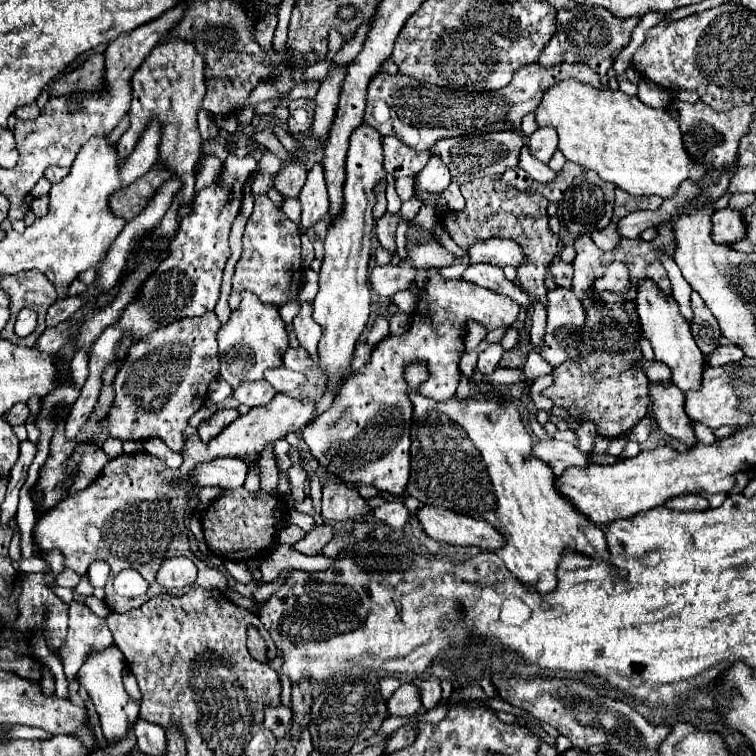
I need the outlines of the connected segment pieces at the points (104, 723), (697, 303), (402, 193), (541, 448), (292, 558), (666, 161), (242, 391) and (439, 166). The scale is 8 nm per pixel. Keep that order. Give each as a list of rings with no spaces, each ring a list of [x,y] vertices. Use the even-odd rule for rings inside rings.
[[[111,646],[103,652],[93,652],[89,654],[89,658],[85,660],[85,664],[79,670],[81,676],[81,686],[89,692],[97,714],[101,718],[101,730],[105,740],[125,740],[129,734],[129,726],[135,724],[135,720],[139,718],[139,704],[125,692],[123,682],[121,682],[121,674],[125,668],[125,656],[117,646]]]
[[[697,292],[691,294],[691,306],[693,306],[693,314],[695,314],[691,332],[695,336],[695,342],[697,342],[699,350],[709,354],[709,352],[713,352],[713,348],[717,348],[721,344],[719,324],[717,324],[715,316],[711,314],[711,310],[705,306],[705,302],[701,300],[701,296]]]
[[[417,176],[399,178],[399,180],[395,182],[395,190],[397,190],[397,194],[399,194],[401,200],[409,200],[411,196],[415,196],[415,192],[413,192],[413,180],[417,180]]]
[[[549,440],[549,442],[535,442],[529,458],[539,458],[539,460],[547,462],[553,468],[555,476],[561,476],[571,466],[587,466],[589,454],[581,454],[569,442]]]
[[[281,544],[267,560],[263,560],[260,568],[263,574],[263,582],[273,582],[281,572],[289,568],[299,568],[299,570],[325,570],[335,562],[335,556],[305,556],[295,552],[289,544]]]
[[[563,80],[545,92],[539,108],[535,110],[539,126],[553,126],[559,134],[559,150],[569,162],[595,170],[603,180],[613,182],[617,188],[631,196],[661,196],[671,198],[677,194],[681,182],[701,182],[705,166],[691,160],[685,152],[679,124],[669,116],[667,110],[657,110],[641,104],[641,100],[623,94],[621,90],[597,90],[577,80]]]
[[[255,380],[255,382],[249,382],[249,384],[241,384],[233,392],[235,400],[239,400],[241,404],[247,404],[251,408],[269,404],[273,396],[275,396],[275,390],[267,380]]]
[[[433,154],[427,162],[427,166],[419,172],[419,180],[417,180],[417,190],[427,190],[427,192],[443,192],[451,182],[451,174],[445,168],[445,164],[441,162],[441,158],[437,154]]]

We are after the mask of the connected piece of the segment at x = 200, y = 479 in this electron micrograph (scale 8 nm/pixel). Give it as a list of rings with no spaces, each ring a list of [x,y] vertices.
[[[219,458],[195,468],[193,480],[197,486],[221,486],[221,488],[239,488],[247,478],[249,466],[237,458]]]

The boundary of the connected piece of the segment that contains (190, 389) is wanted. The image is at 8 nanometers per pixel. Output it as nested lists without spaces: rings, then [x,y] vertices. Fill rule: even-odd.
[[[205,312],[197,320],[177,320],[169,328],[157,328],[153,336],[145,336],[129,348],[127,358],[123,360],[117,378],[115,378],[115,402],[107,414],[107,430],[113,438],[121,440],[147,440],[159,436],[171,450],[181,452],[185,448],[185,428],[189,418],[203,406],[207,398],[209,384],[219,376],[217,360],[217,332],[221,322],[215,312]]]

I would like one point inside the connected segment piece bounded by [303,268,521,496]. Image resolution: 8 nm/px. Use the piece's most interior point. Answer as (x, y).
(363, 438)

